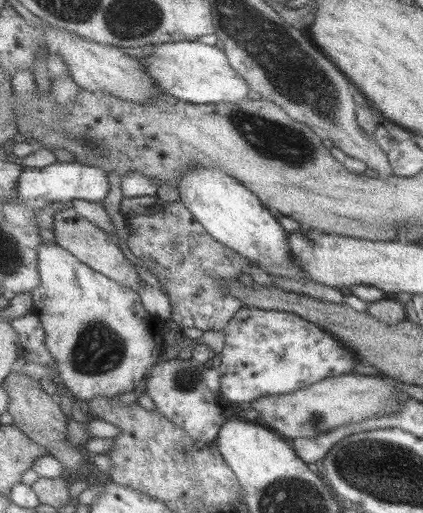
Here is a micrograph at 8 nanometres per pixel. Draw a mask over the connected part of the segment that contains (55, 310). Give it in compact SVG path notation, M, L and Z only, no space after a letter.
M45 239L37 243L37 272L39 272L39 285L30 292L32 296L33 312L39 317L42 329L44 330L44 344L51 358L55 361L57 371L59 371L59 377L63 380L65 387L69 389L74 399L87 402L97 396L115 397L128 393L130 390L134 390L141 379L143 379L144 374L149 371L153 364L160 358L165 348L162 337L164 320L159 319L143 308L139 293L131 290L131 288L125 288L125 286L117 284L115 280L107 278L104 274L95 272L95 270L83 264L78 258L75 258L75 256L68 253L53 241Z

